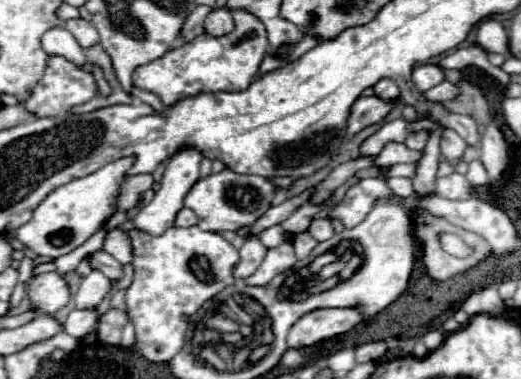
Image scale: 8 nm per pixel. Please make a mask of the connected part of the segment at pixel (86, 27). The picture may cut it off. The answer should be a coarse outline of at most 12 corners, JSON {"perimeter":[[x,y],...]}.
{"perimeter":[[83,18],[67,20],[63,28],[81,48],[99,44],[97,30]]}

